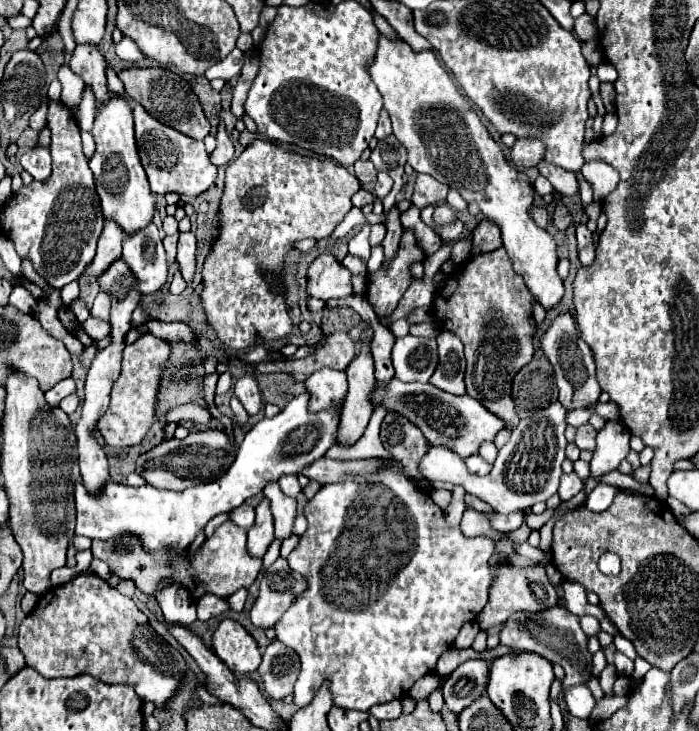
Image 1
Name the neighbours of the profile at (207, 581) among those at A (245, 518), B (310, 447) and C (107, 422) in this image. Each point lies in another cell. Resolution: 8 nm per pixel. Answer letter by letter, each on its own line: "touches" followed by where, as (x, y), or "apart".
A: touches (238, 524)
B: touches (140, 545)
C: apart

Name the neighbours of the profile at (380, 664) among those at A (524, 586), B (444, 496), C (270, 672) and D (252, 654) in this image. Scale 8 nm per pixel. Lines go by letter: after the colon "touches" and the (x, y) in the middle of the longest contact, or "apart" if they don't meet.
A: touches (490, 581)
B: touches (435, 502)
C: touches (298, 658)
D: apart

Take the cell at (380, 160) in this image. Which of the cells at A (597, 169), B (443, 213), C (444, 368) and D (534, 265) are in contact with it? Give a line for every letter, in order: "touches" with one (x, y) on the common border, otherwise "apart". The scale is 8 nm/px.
A: apart
B: apart
C: apart
D: touches (402, 146)

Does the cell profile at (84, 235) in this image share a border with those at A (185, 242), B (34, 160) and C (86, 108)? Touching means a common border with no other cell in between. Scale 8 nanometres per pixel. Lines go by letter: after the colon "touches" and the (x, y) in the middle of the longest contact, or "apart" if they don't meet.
A: apart
B: touches (51, 167)
C: touches (77, 122)

